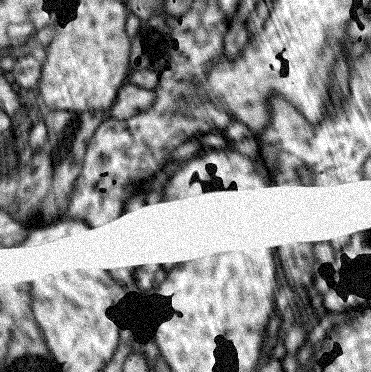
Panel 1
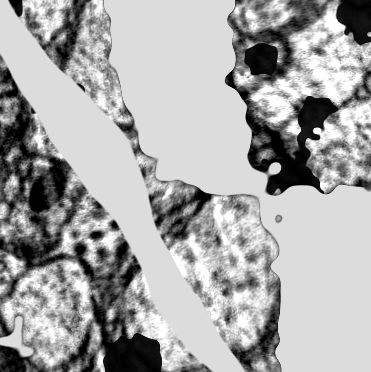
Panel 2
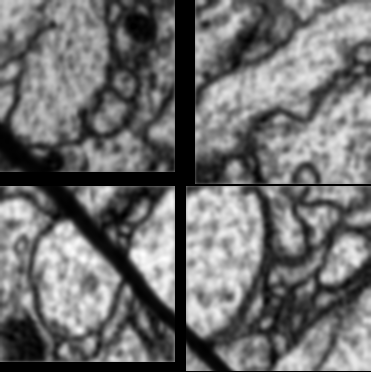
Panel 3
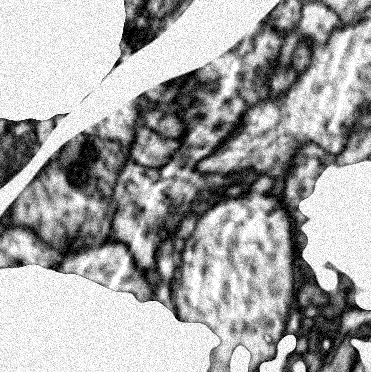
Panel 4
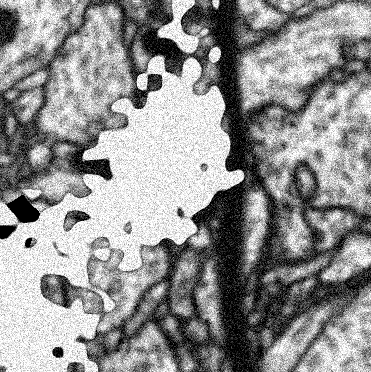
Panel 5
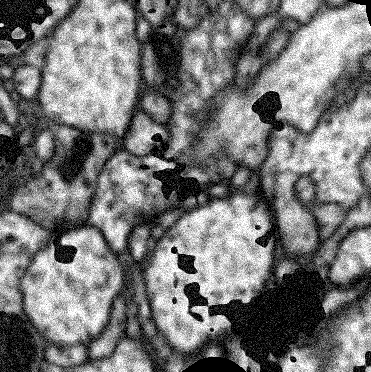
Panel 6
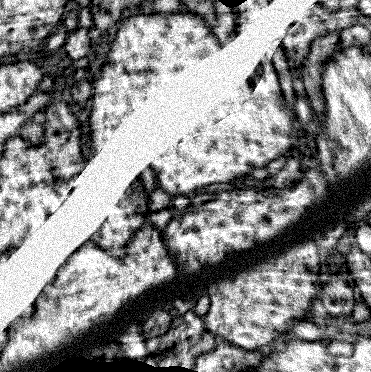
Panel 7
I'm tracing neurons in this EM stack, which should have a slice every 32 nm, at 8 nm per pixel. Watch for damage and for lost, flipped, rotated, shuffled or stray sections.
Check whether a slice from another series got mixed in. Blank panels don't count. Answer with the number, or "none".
none

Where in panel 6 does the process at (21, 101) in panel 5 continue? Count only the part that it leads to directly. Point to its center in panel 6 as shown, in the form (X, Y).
(27, 79)

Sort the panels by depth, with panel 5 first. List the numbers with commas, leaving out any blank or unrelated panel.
5, 3, 4, 6, 1, 7, 2

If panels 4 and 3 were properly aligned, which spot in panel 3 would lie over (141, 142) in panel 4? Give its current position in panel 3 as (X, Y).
(105, 107)

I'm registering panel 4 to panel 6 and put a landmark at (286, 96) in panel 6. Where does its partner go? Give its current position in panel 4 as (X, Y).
(314, 119)

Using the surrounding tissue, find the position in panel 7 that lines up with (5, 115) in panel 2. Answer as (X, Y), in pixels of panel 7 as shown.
(339, 293)

